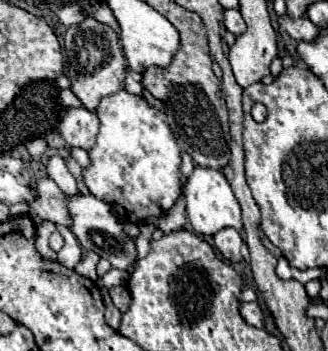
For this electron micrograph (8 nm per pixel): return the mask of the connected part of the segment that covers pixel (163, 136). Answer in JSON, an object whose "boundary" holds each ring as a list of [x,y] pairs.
{"boundary":[[[125,90],[105,96],[97,108],[101,120],[97,144],[89,150],[91,166],[85,170],[85,184],[93,196],[111,204],[123,222],[141,224],[149,216],[163,216],[181,196],[181,148],[165,120],[165,114],[153,108],[143,96],[133,96]]]}

